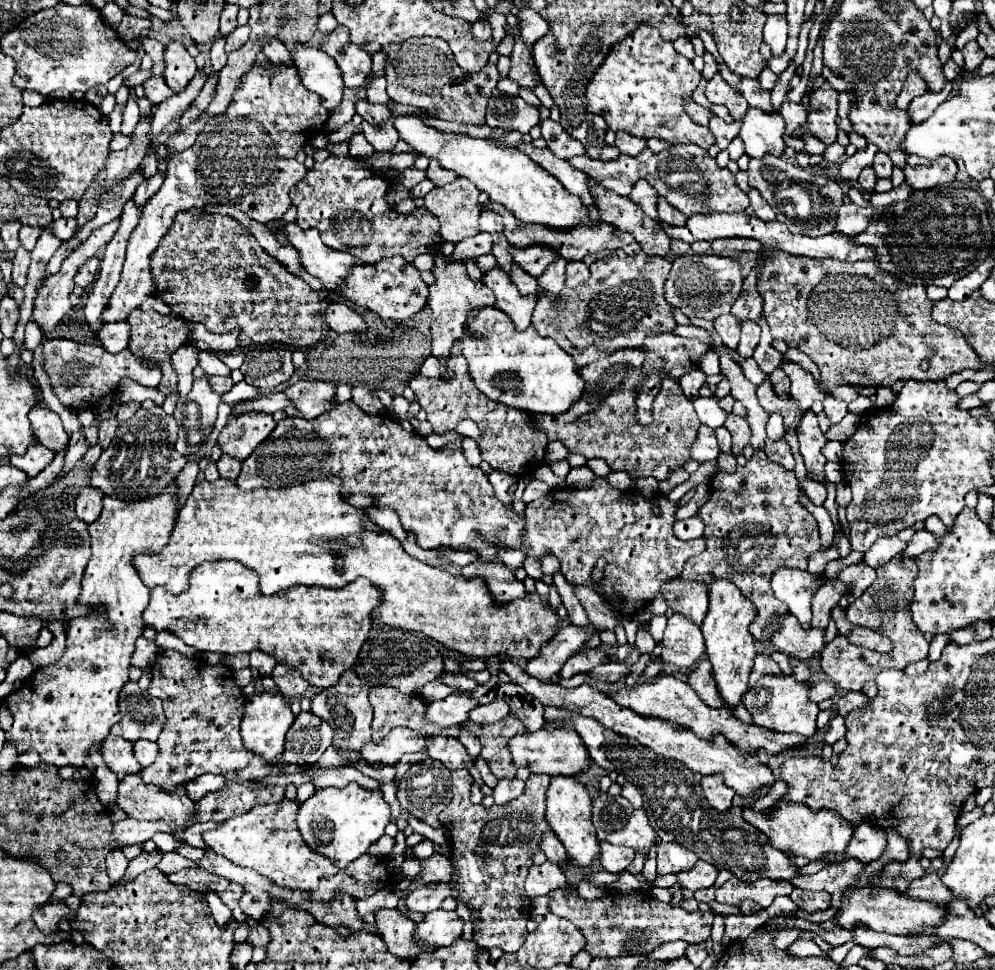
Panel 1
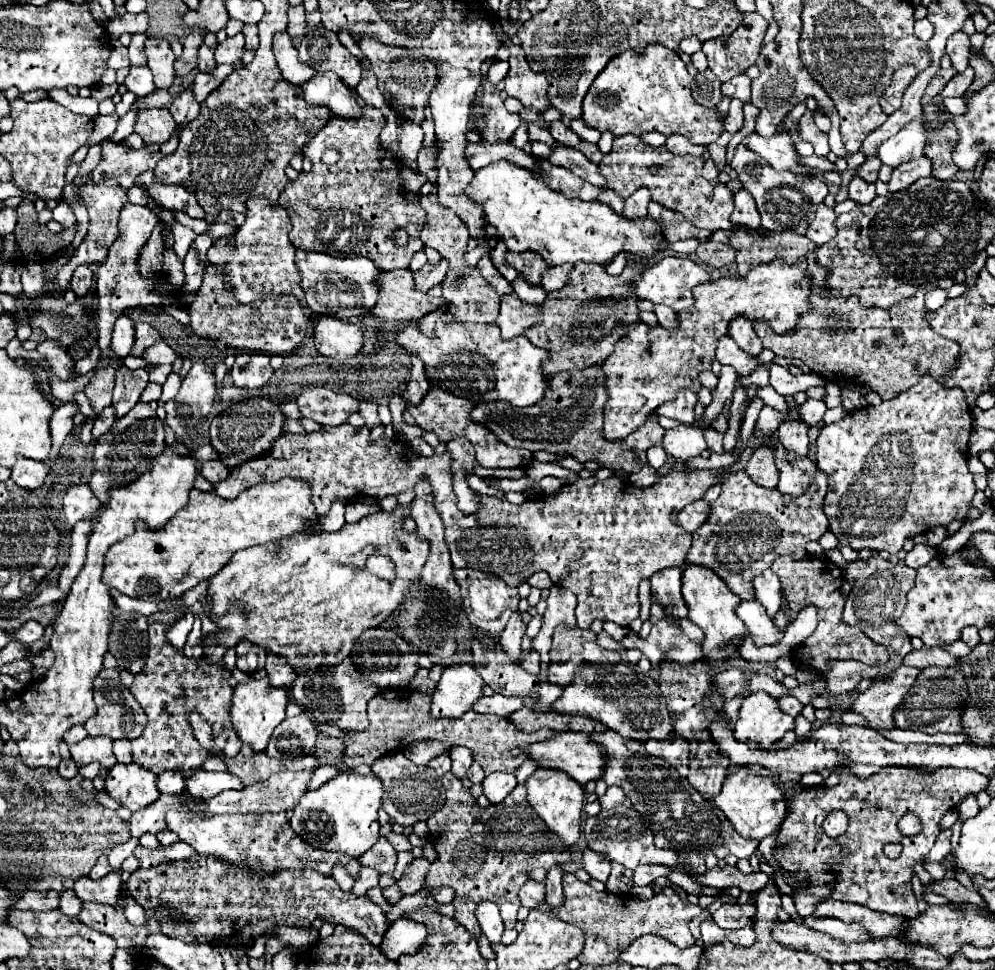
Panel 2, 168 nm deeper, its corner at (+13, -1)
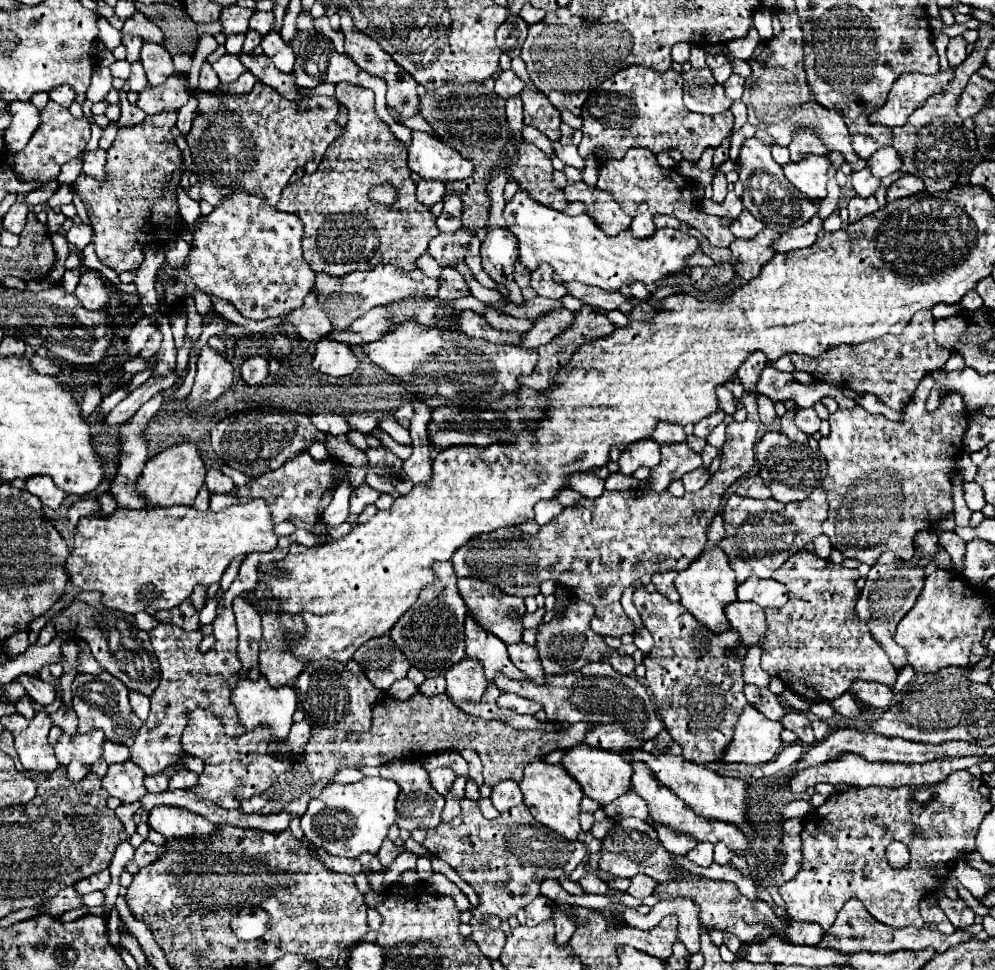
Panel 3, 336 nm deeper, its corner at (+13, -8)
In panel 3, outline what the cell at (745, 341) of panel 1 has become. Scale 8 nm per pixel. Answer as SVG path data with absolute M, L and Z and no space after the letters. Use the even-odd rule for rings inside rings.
M686 442L662 444L662 460L658 466L652 468L650 484L656 492L668 488L668 484L676 478L682 478L686 472L696 470L702 466L702 458L694 452Z

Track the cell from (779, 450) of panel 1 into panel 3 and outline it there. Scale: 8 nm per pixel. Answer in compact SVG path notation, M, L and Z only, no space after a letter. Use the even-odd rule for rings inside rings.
M756 474L756 476L746 476L740 482L740 488L736 490L740 496L748 496L748 498L772 498L770 488L766 488L764 480Z

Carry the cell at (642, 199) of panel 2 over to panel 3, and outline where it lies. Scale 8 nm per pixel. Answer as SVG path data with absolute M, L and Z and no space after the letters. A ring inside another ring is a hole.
M642 202L640 208L638 208L638 214L632 218L632 224L630 224L630 230L634 236L638 238L648 238L652 236L652 232L656 230L654 222L652 222L652 214L648 212L648 206Z

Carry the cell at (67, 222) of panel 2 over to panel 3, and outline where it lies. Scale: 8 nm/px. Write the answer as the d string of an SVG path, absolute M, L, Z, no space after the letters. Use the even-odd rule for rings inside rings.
M74 224L66 232L66 240L72 242L78 250L82 250L86 244L92 242L92 228L90 226L84 226L84 224Z

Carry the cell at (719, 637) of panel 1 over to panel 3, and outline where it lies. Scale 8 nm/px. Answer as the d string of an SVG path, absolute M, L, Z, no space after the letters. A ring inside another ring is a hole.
M708 548L704 550L694 564L690 564L690 568L686 568L684 572L678 572L676 580L676 590L680 594L680 602L682 606L712 634L722 634L728 632L732 626L728 624L728 618L724 614L724 608L728 604L732 604L736 600L736 574L732 572L732 568L728 566L728 558L724 556L724 552L720 552L718 548Z

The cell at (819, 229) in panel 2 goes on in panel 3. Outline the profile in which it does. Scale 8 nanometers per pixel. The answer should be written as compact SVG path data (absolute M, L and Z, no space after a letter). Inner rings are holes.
M816 214L808 224L784 232L780 236L780 240L774 244L774 248L778 248L778 252L790 252L790 250L808 248L808 246L816 244L818 232L822 230L822 224L824 224L824 220Z

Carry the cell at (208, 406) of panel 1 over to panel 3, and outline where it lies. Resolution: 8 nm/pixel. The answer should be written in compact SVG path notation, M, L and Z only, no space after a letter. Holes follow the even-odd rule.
M206 346L198 358L198 372L194 386L184 400L188 410L202 408L224 394L233 384L234 368L216 350Z

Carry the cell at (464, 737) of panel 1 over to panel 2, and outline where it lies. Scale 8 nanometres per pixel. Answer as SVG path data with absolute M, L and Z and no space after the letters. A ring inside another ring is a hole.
M454 747L450 751L450 759L452 759L452 773L458 779L464 779L466 771L472 765L472 753L470 753L470 749L466 749L466 747Z

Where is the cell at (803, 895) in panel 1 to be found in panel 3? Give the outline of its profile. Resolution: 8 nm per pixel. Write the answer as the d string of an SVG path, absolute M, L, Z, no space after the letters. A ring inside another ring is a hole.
M852 898L848 900L842 910L836 916L836 922L830 926L830 930L824 934L824 940L818 944L820 948L834 948L838 952L896 952L896 950L920 950L932 946L936 952L944 952L964 940L970 940L970 934L964 930L956 930L954 934L942 934L932 928L890 928L874 920L868 910L862 906L860 900Z

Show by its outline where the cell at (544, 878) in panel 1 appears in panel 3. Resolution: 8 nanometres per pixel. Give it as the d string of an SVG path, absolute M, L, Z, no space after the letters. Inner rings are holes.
M538 894L524 910L526 910L526 926L538 926L540 922L548 920L552 916L552 904L546 896Z

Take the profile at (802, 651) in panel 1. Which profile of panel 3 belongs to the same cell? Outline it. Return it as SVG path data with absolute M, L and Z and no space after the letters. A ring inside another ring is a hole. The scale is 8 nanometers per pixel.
M736 600L728 604L726 616L746 646L760 644L764 640L768 628L766 628L764 610L758 604Z

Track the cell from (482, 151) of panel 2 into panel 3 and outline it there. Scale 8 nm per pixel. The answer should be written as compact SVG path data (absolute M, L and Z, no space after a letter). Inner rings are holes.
M412 132L408 166L412 172L420 174L426 180L442 182L464 180L474 174L472 160L464 158L458 150L426 132Z

